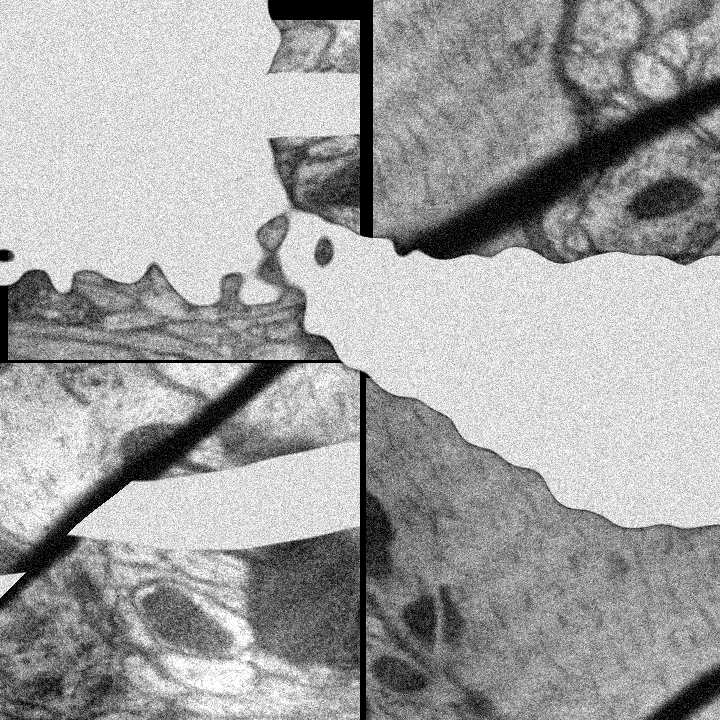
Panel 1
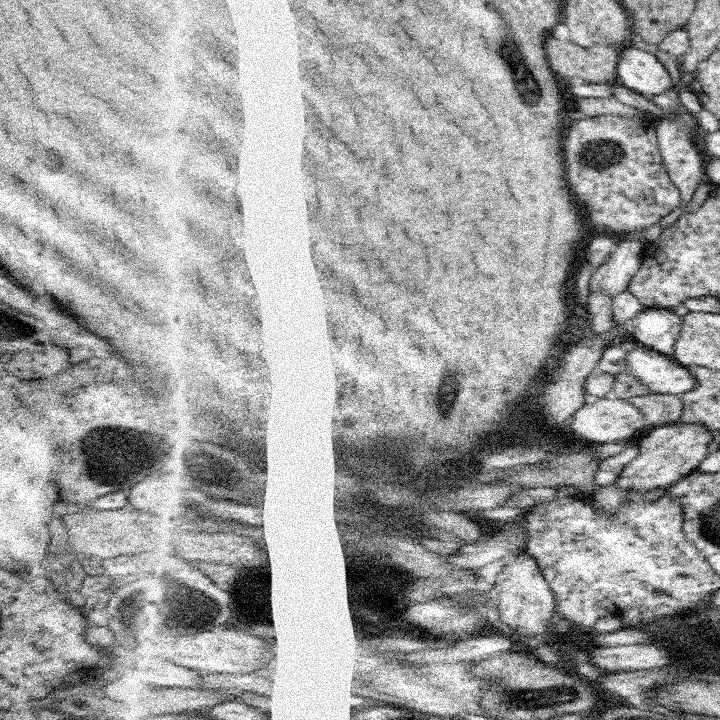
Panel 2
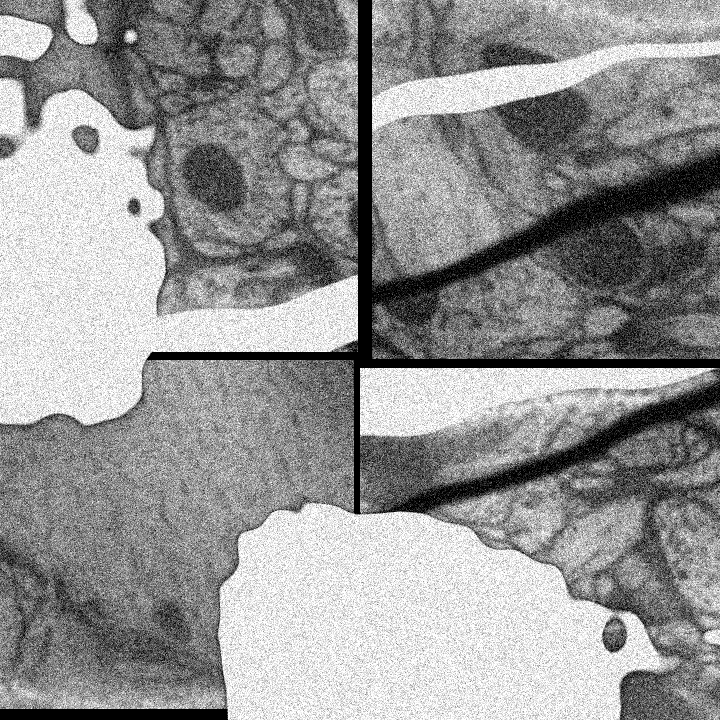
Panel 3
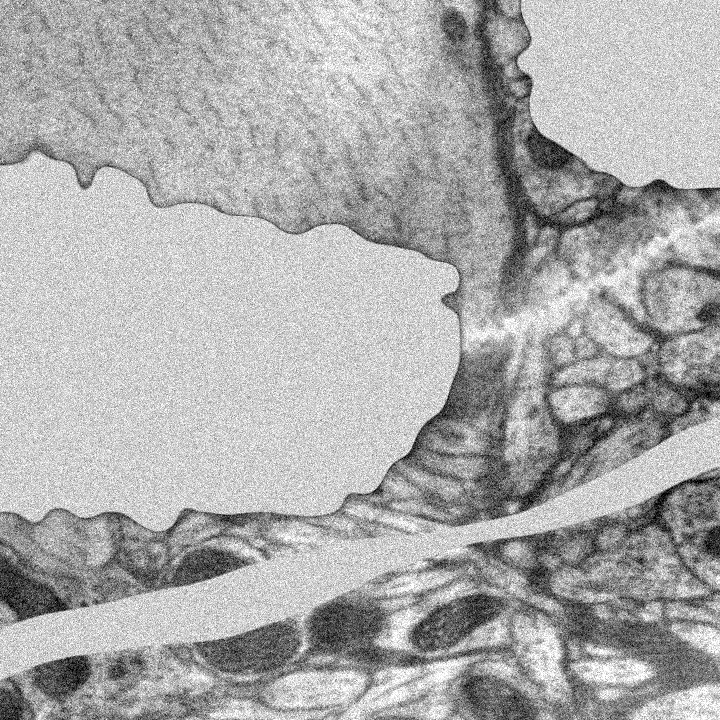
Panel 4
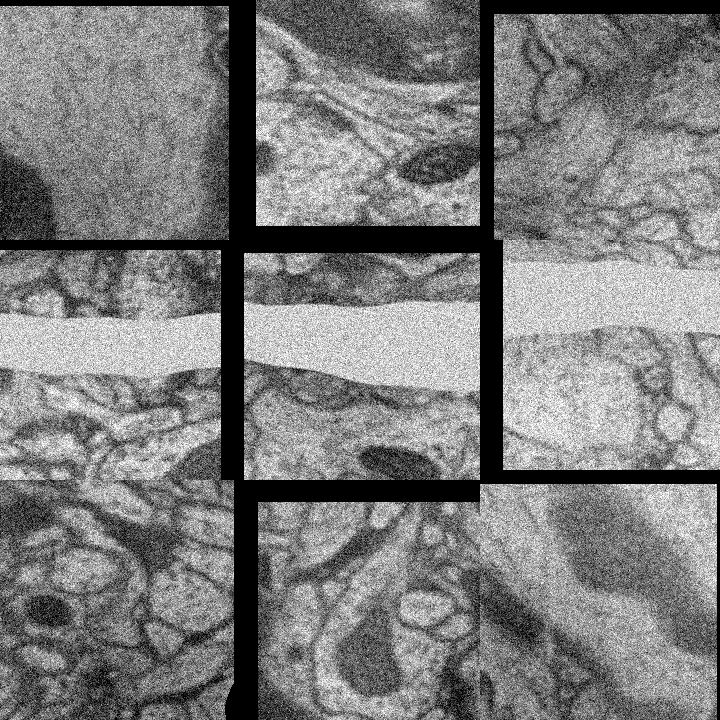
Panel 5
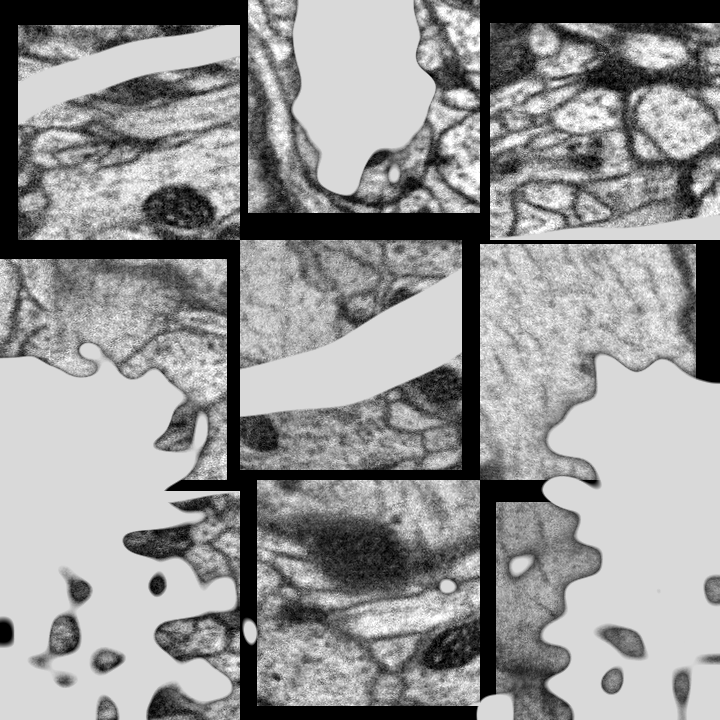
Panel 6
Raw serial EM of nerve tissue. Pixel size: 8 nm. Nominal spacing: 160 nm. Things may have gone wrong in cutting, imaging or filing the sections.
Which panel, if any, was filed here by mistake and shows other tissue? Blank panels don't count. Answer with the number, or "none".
none

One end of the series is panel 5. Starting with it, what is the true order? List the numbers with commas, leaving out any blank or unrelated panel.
5, 6, 3, 4, 2, 1

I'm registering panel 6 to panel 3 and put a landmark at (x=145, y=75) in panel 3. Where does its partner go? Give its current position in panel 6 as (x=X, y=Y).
(x=282, y=38)

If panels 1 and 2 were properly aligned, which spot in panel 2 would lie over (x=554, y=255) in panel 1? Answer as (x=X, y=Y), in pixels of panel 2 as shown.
(x=598, y=313)

